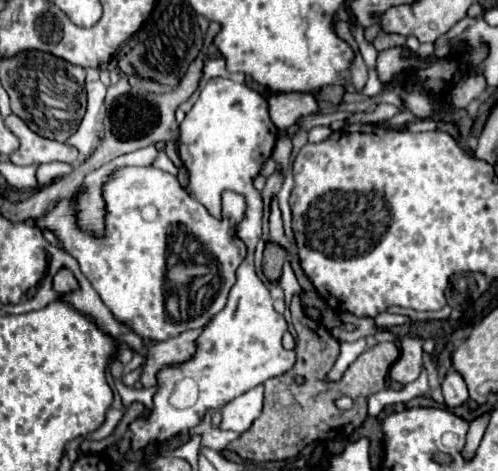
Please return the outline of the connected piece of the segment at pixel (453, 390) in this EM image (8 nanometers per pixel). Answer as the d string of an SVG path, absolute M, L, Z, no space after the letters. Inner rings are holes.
M453 368L447 372L441 388L443 388L445 404L449 408L457 408L457 406L461 406L461 404L467 402L467 386L465 386L463 378Z

